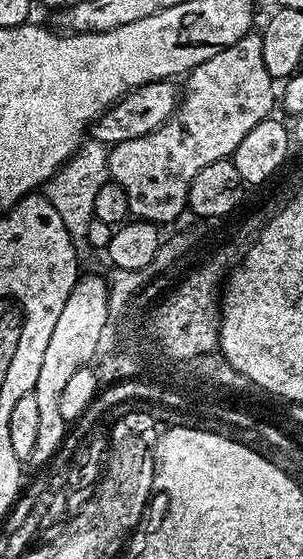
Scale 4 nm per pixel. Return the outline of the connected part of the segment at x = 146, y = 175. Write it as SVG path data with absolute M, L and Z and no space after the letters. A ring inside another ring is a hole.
M257 32L244 34L235 44L211 56L211 60L203 60L203 64L189 71L184 82L177 110L161 127L147 136L139 136L139 140L123 140L123 144L109 151L109 177L127 192L130 215L142 222L164 224L175 221L181 213L184 215L195 175L207 164L215 164L215 160L232 158L243 136L275 110L275 79L267 72L267 64L263 64L263 40Z

